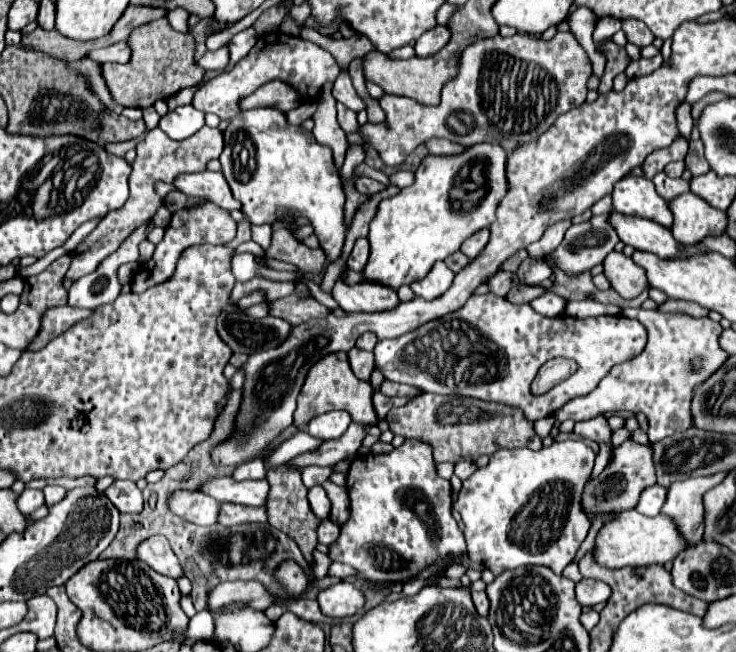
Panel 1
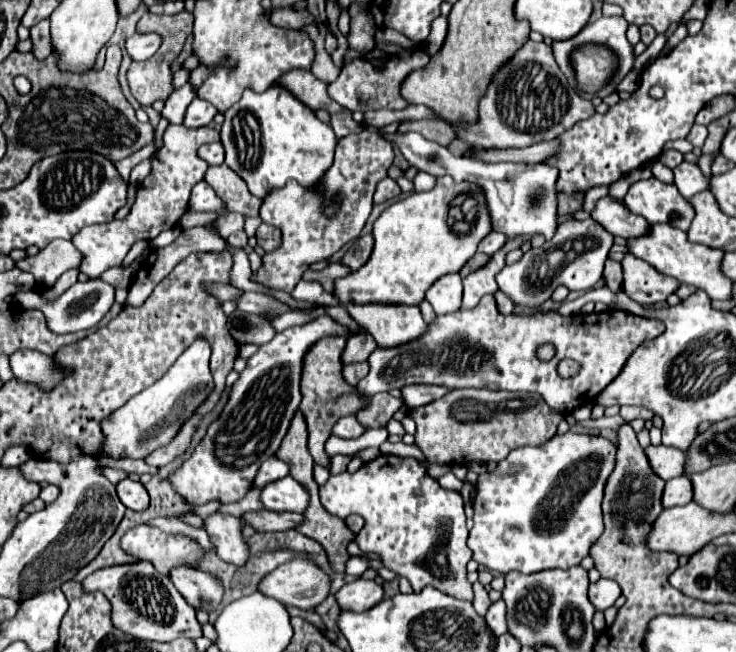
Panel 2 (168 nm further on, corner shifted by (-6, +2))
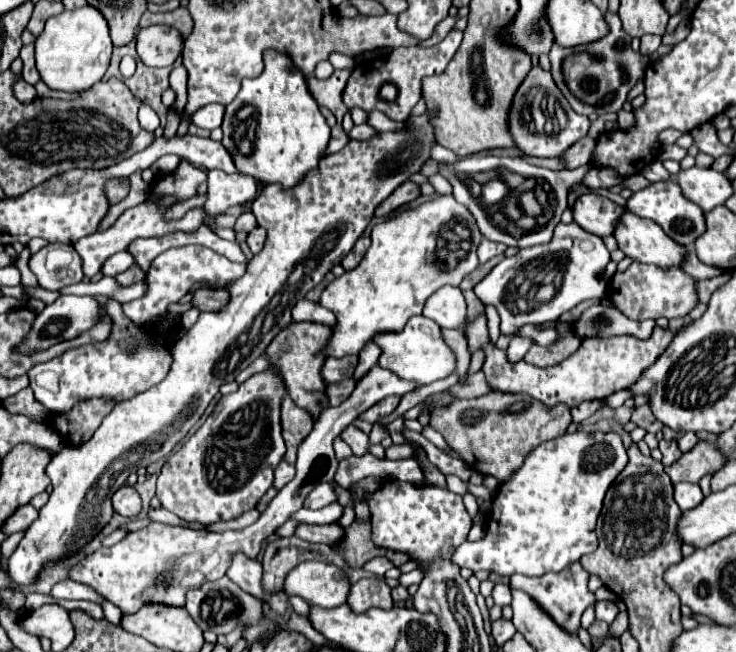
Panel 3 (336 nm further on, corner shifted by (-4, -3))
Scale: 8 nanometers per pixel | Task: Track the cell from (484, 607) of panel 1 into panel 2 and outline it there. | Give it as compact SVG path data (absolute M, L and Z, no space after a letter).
M497 600L489 606L487 614L485 614L485 620L487 624L491 626L491 630L501 636L507 632L507 626L505 626L505 602L503 600Z

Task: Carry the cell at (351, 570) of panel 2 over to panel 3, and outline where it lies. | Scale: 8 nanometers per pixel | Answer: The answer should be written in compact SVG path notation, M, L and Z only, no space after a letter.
M375 557L375 559L371 559L367 565L363 565L365 571L371 571L371 573L375 573L375 575L379 575L379 577L383 577L385 571L391 569L391 567L393 567L393 563L391 563L387 557Z

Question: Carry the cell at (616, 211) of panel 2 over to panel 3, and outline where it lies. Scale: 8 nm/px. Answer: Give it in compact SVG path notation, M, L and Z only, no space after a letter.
M597 193L581 195L573 205L573 221L579 223L585 231L605 237L613 235L615 221L623 213L623 207L601 197Z

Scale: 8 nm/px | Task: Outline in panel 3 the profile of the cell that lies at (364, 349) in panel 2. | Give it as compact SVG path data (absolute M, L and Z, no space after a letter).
M349 355L345 359L325 359L321 367L321 379L329 383L339 383L341 379L349 379L357 367L357 355Z

